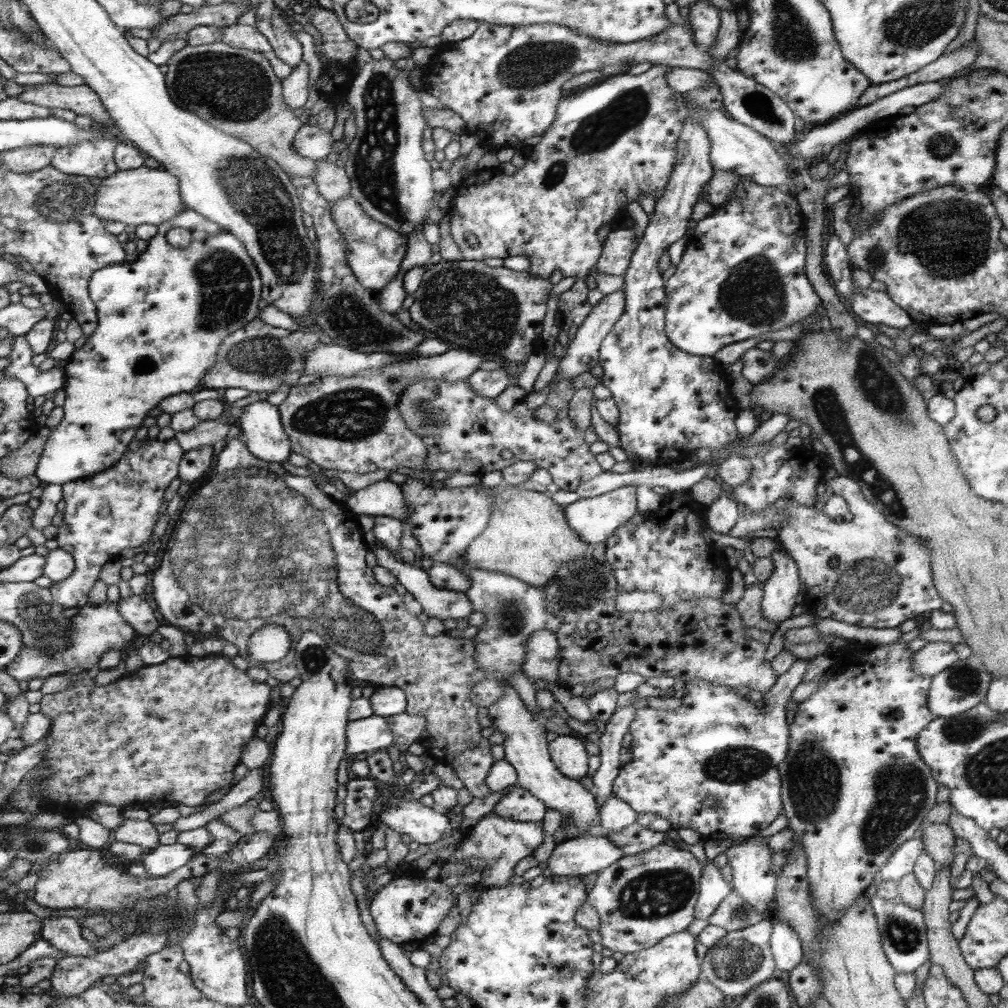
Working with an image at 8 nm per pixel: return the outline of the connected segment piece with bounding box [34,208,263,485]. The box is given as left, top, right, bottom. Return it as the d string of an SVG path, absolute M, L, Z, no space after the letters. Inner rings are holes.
M184 208L184 212L176 216L172 221L158 225L159 231L156 232L154 238L150 239L148 246L144 252L138 252L138 258L127 266L121 264L107 266L96 271L90 282L91 300L95 302L98 309L98 326L96 330L87 337L85 344L72 353L72 356L63 366L66 375L66 384L63 387L66 392L66 399L62 408L64 411L63 419L52 430L50 430L49 440L44 445L39 463L35 474L41 482L49 484L66 484L74 480L86 479L92 474L107 471L119 462L120 457L129 450L128 444L134 440L136 430L140 428L142 420L146 418L150 410L154 410L164 399L169 396L179 395L181 392L192 393L200 386L200 380L206 376L206 372L216 364L216 354L218 354L218 346L228 334L238 331L239 328L246 326L251 320L258 316L258 302L262 302L260 298L260 272L256 268L255 261L251 259L247 247L238 236L228 233L223 226L216 224L214 221L207 220L206 217L196 213L194 209ZM173 228L183 228L190 231L191 243L186 248L175 248L166 241L166 234Z

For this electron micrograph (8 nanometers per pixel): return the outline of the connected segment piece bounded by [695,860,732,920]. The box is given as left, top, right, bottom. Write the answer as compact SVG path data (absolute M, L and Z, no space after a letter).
M708 860L704 868L699 906L695 908L697 917L709 920L731 890L730 879L722 876L721 869L712 860Z

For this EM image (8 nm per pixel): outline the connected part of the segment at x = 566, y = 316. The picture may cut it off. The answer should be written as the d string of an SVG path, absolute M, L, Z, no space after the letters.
M575 278L572 287L560 294L555 324L560 330L571 326L580 326L581 322L590 314L592 305L589 303L588 294L590 290L586 284L586 278Z

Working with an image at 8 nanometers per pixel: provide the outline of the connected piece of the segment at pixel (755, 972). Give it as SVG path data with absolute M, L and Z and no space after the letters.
M764 919L742 930L727 932L724 938L718 940L706 952L702 961L703 978L734 1001L746 996L759 984L774 979L778 962L774 962L773 952L770 952L770 938L773 930L774 924Z

